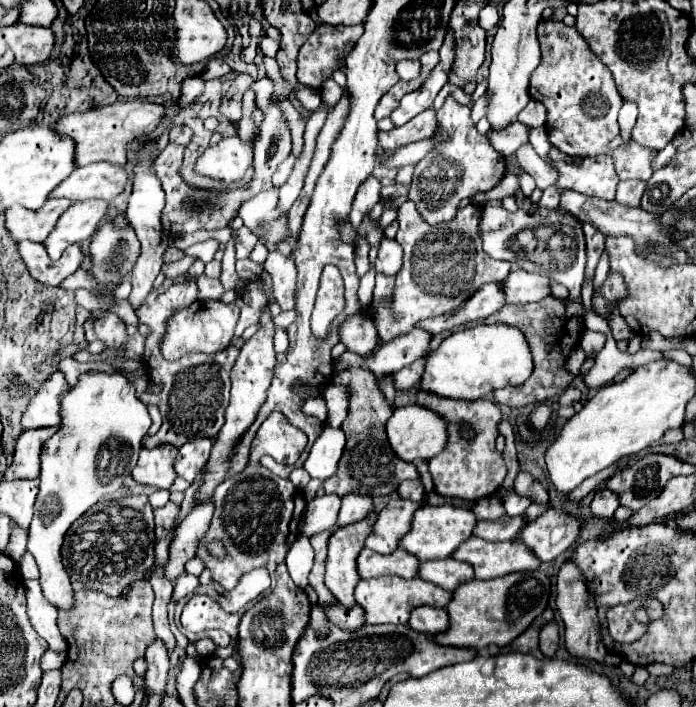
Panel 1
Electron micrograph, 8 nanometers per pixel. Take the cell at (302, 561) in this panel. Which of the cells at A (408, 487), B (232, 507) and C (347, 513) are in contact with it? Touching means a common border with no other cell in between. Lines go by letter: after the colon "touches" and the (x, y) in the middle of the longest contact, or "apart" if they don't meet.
A: apart
B: touches (290, 546)
C: apart

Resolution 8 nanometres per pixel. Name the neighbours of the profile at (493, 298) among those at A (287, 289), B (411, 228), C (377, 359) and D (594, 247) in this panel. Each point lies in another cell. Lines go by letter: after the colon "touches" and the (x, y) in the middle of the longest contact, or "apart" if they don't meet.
A: apart
B: touches (460, 306)
C: touches (425, 330)
D: apart

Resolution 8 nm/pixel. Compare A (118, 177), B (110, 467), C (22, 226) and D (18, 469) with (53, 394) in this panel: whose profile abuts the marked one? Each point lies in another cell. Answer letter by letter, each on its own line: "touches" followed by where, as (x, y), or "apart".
A: apart
B: touches (60, 406)
C: apart
D: touches (41, 426)

